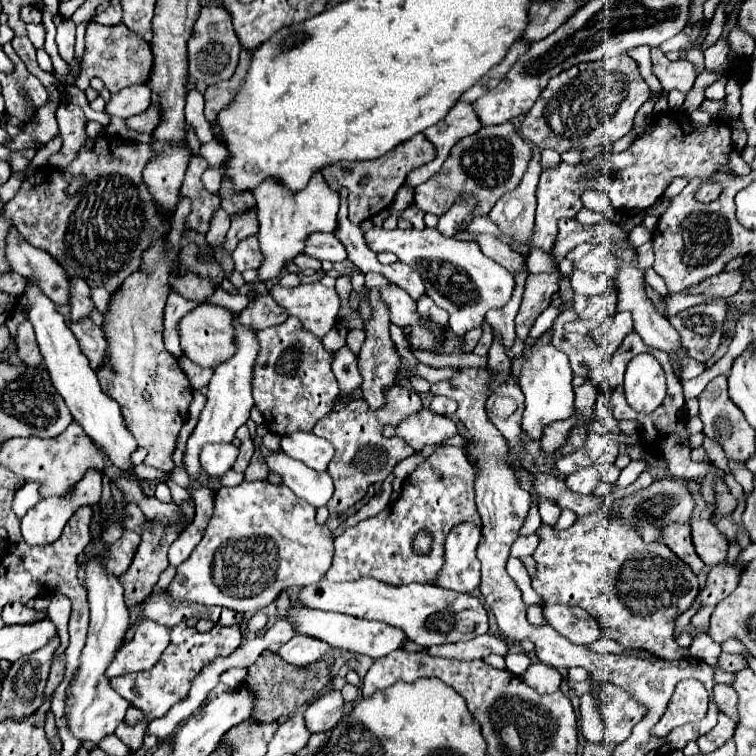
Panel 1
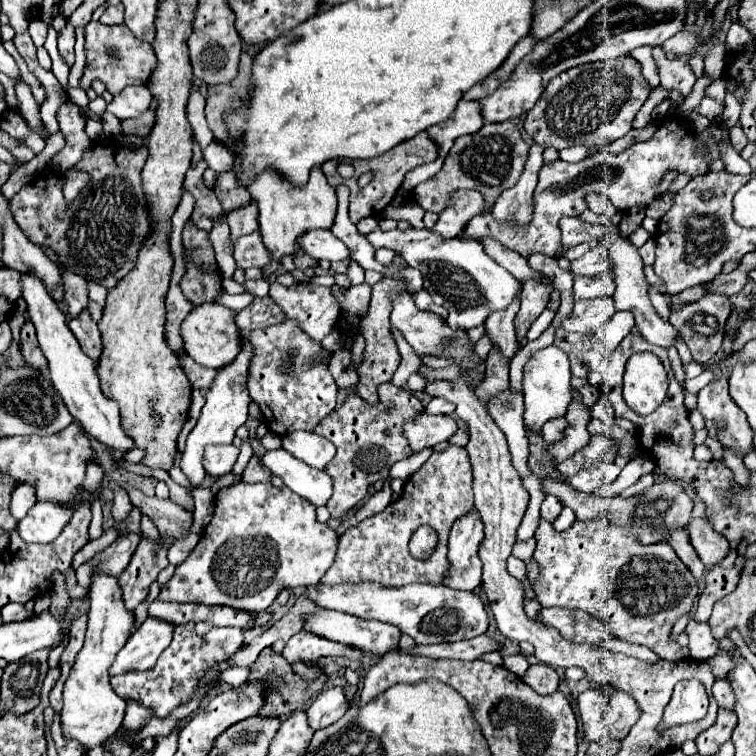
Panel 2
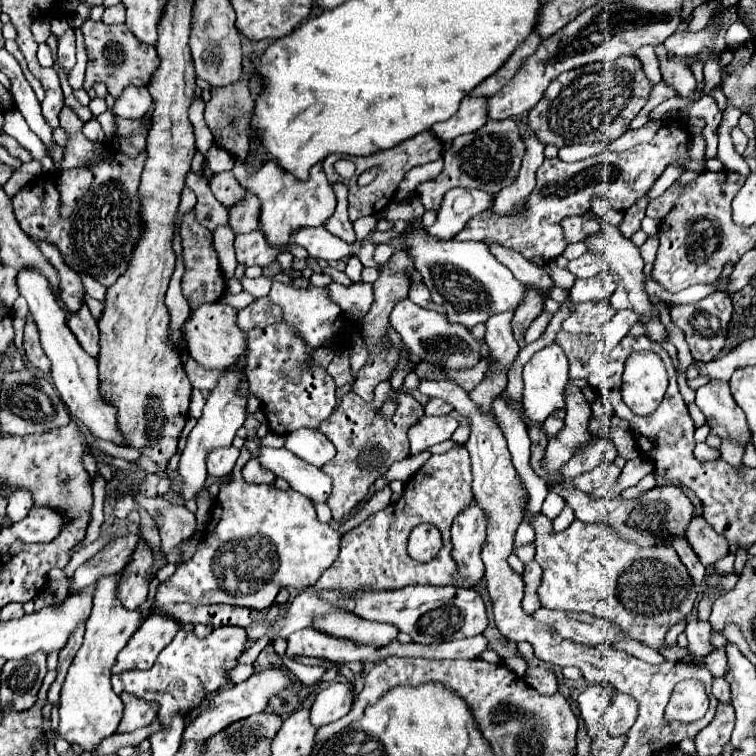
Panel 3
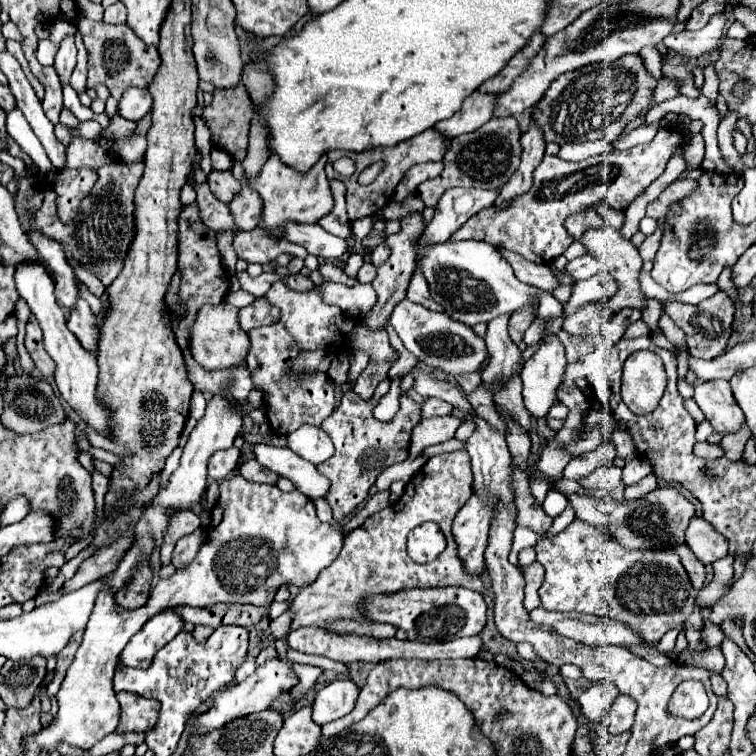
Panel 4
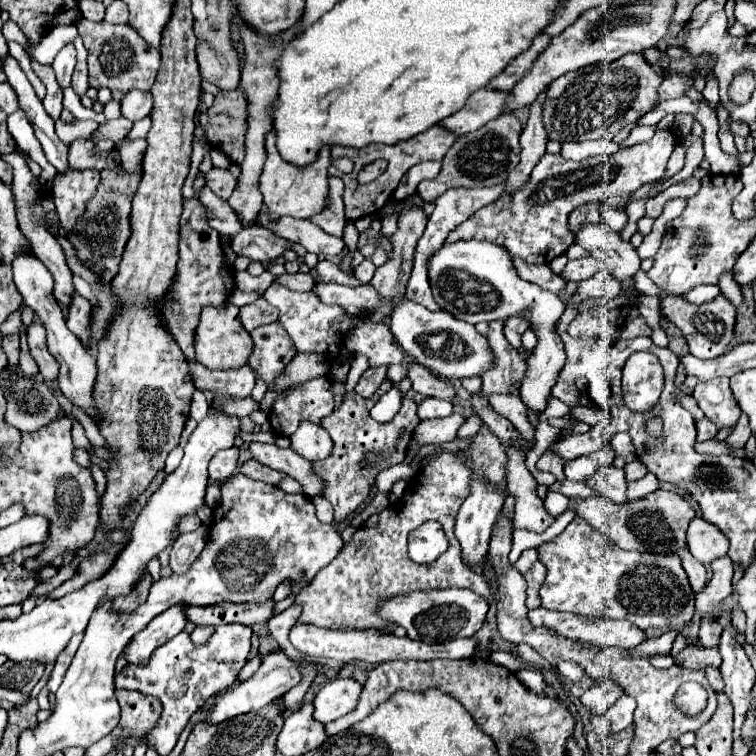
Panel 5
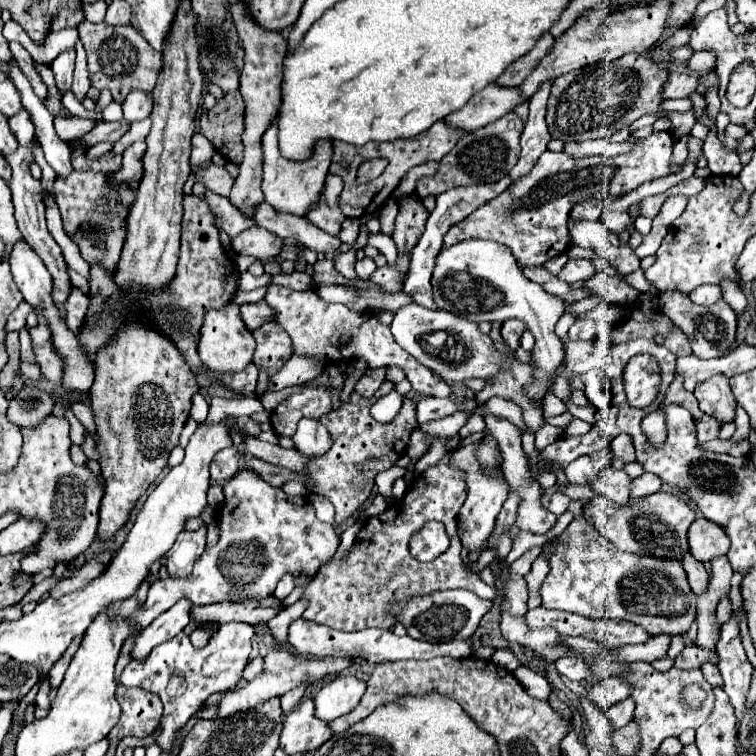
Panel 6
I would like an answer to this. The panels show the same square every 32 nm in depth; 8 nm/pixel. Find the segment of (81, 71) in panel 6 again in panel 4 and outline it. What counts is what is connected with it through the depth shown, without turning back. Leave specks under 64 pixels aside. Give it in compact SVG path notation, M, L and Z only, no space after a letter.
M76 36L76 48L78 48L78 64L70 76L70 86L76 92L84 92L86 90L86 48L82 44L82 36Z

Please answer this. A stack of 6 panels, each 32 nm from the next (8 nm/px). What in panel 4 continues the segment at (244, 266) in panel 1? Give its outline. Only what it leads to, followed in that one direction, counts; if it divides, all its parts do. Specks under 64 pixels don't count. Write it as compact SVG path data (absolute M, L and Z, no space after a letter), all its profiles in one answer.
M254 228L250 232L236 232L234 250L240 260L248 264L270 264L278 254L288 252L298 258L306 258L308 252L302 246L296 246L288 240L274 240L264 228Z

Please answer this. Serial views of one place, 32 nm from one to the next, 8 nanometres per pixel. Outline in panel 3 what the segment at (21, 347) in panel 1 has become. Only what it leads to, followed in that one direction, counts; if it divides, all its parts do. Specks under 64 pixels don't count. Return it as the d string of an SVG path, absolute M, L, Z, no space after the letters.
M28 318L26 326L24 326L24 350L26 350L26 358L30 364L34 364L34 368L38 368L42 374L50 374L50 360L44 356L42 348L40 348L40 340L38 340L38 328L34 324L32 318Z

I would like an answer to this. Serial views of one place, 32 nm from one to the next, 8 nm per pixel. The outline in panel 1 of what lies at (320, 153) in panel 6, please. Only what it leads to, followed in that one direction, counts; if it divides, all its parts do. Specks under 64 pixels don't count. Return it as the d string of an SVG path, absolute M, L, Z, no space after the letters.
M314 174L312 180L308 182L308 186L302 192L292 194L290 190L286 190L282 184L266 180L262 182L256 190L254 190L254 198L258 202L258 222L260 222L260 230L258 230L258 244L260 244L260 252L264 256L260 268L256 270L258 276L254 282L244 284L239 288L234 288L228 279L222 282L222 288L228 293L246 294L250 300L254 300L256 282L268 282L272 278L278 278L280 272L286 268L288 262L294 262L294 258L298 254L304 252L304 240L312 234L312 232L336 232L338 228L338 208L340 208L340 196L328 188L328 184L324 182L322 174Z

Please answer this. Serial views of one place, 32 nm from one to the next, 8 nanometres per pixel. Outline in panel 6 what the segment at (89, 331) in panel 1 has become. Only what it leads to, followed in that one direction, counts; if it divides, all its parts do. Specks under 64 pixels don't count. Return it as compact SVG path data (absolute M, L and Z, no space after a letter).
M72 288L70 296L68 296L68 302L66 302L66 326L74 334L82 332L86 310L88 310L88 298L78 288Z

